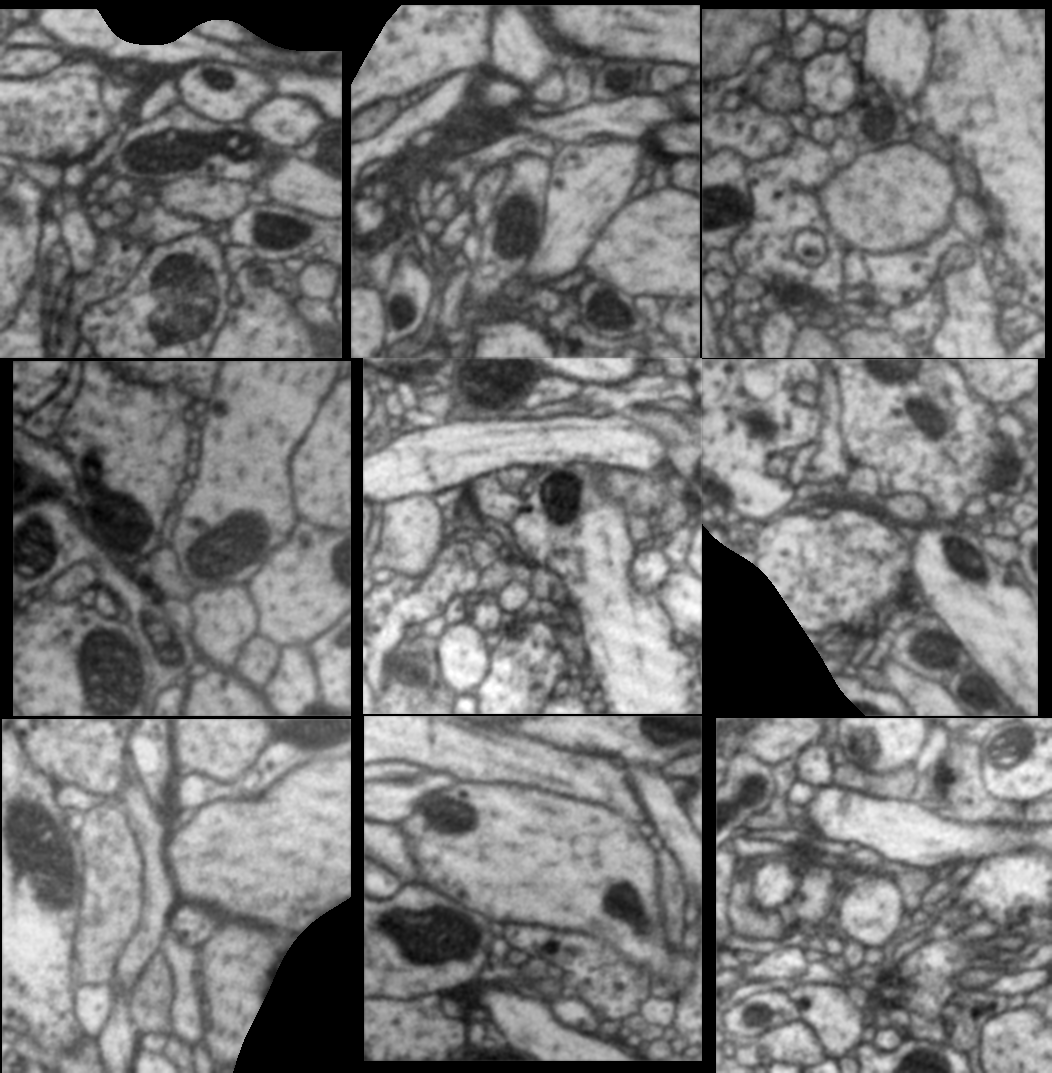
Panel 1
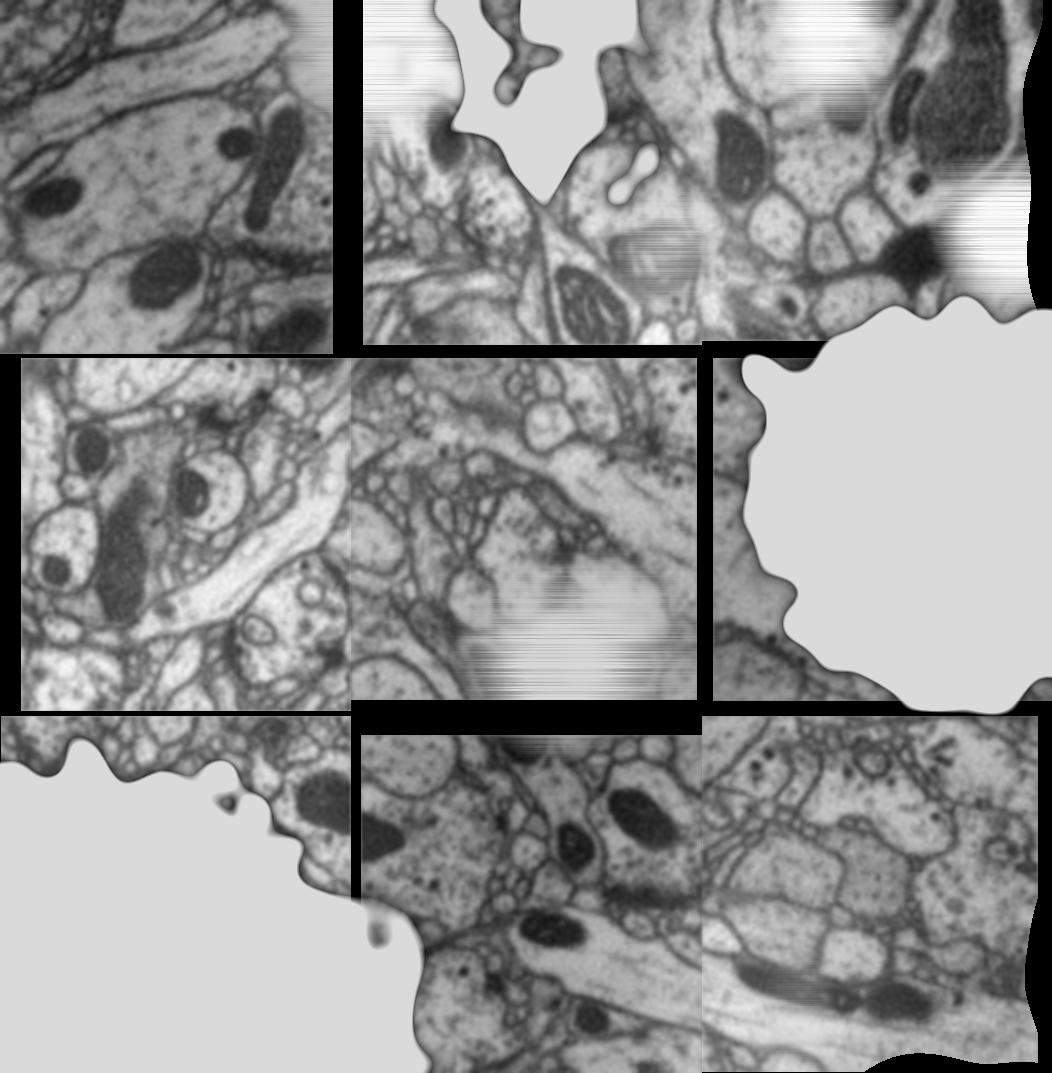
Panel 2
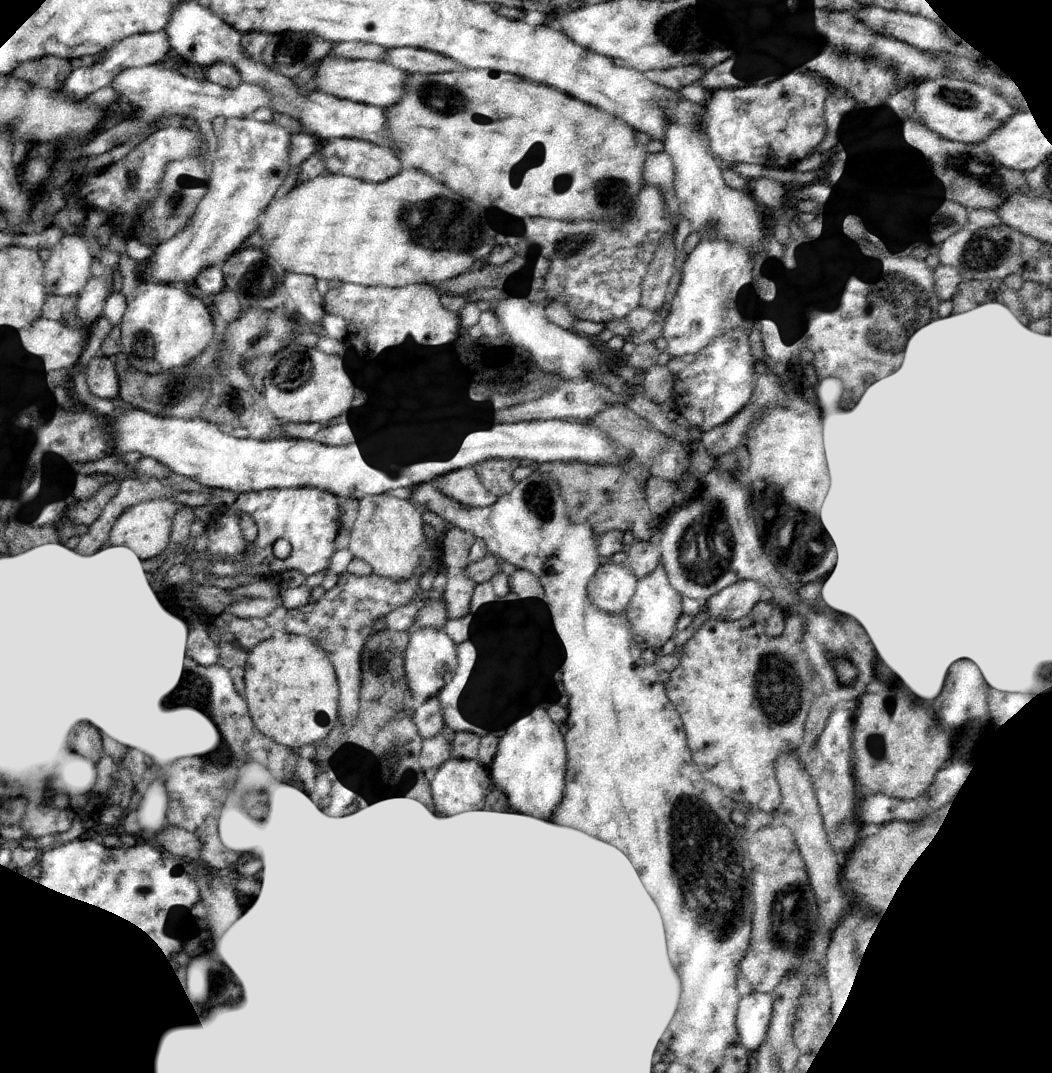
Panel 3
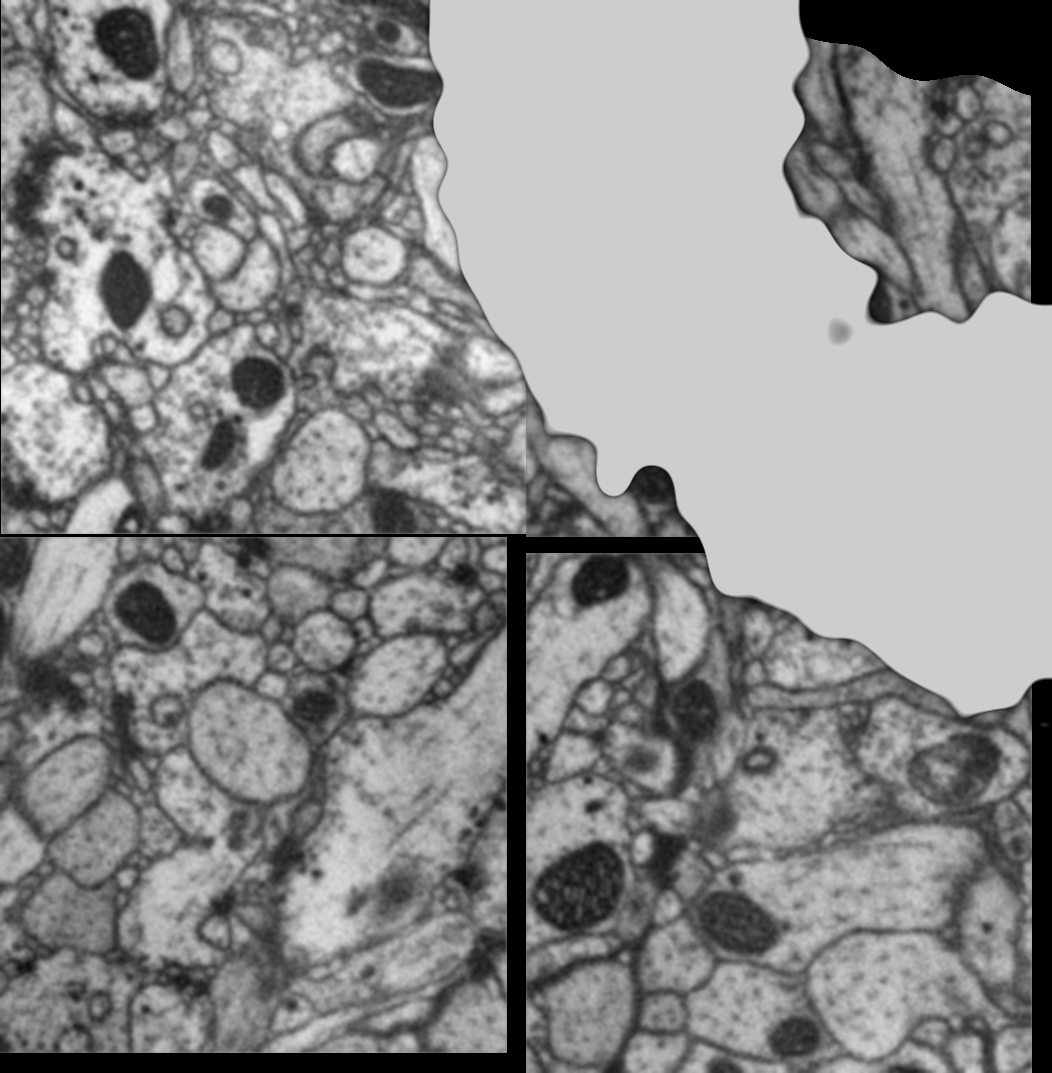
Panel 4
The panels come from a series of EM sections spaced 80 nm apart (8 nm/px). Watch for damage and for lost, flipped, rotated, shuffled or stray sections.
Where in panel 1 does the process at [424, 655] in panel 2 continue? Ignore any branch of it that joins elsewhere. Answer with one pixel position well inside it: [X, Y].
[374, 624]

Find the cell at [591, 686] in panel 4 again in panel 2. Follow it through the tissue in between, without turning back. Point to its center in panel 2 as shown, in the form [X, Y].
[548, 424]

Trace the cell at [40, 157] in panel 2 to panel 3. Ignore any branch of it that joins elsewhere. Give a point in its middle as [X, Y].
[417, 60]

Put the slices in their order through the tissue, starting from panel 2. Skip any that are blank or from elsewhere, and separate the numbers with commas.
2, 3, 1, 4

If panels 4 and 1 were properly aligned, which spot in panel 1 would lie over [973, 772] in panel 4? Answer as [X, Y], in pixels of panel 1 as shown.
[194, 285]

